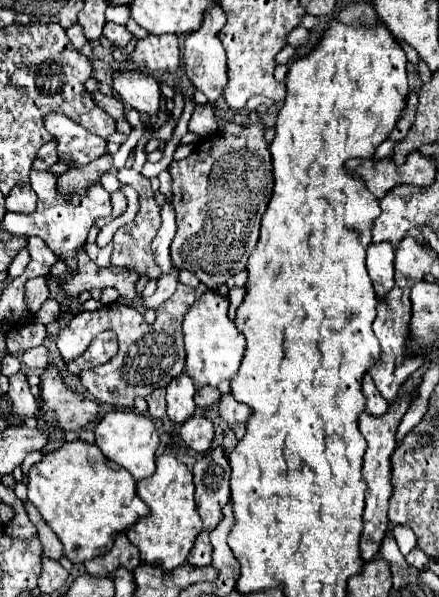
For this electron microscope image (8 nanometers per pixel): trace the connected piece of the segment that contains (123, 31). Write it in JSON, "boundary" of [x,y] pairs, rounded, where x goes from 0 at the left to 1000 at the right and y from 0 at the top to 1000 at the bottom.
{"boundary":[[[244,37],[244,44],[235,47],[235,60],[239,60],[262,80],[285,80],[285,77],[303,67],[303,57],[298,57],[285,44],[253,40],[253,37]]]}

